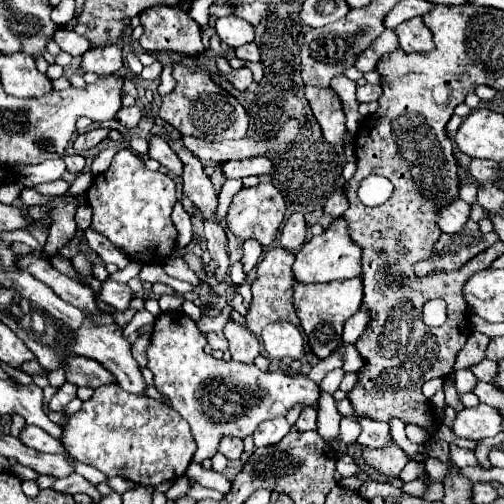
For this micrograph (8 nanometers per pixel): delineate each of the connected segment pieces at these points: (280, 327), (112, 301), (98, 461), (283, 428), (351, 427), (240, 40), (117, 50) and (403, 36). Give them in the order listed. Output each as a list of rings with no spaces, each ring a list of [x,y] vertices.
[[[273,322],[263,328],[261,342],[269,358],[303,358],[303,336],[291,322]]]
[[[111,278],[103,280],[101,282],[101,290],[95,294],[101,302],[113,306],[115,310],[127,310],[129,308],[129,302],[133,298],[133,292],[127,284],[119,284]]]
[[[115,382],[95,388],[93,396],[87,402],[83,402],[81,410],[73,414],[69,422],[63,426],[63,438],[59,442],[73,460],[95,466],[107,478],[121,476],[125,480],[131,480],[133,484],[153,486],[153,488],[161,482],[171,482],[181,478],[195,454],[195,440],[189,432],[189,426],[175,410],[171,410],[167,404],[159,400],[151,400],[139,394],[127,394]]]
[[[273,418],[259,424],[259,428],[253,432],[253,442],[257,448],[273,446],[275,442],[281,442],[289,430],[291,430],[291,424],[285,418]]]
[[[341,418],[341,434],[331,442],[331,445],[336,447],[339,444],[353,444],[359,434],[361,434],[361,426],[357,420]]]
[[[225,16],[215,20],[215,32],[219,34],[221,42],[229,48],[239,48],[243,44],[253,42],[253,26],[237,16]]]
[[[119,44],[111,46],[93,46],[83,54],[81,72],[95,72],[99,76],[107,76],[117,72],[123,66],[123,50]]]
[[[411,18],[409,22],[401,22],[395,28],[395,34],[399,38],[399,46],[405,52],[425,52],[435,48],[431,40],[431,32],[421,18]]]

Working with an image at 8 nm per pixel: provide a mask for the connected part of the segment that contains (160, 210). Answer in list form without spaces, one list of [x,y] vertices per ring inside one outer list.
[[[129,148],[119,150],[111,160],[109,170],[95,176],[87,190],[87,204],[93,210],[91,228],[125,250],[131,260],[159,266],[163,266],[175,246],[177,230],[171,222],[175,202],[175,182],[161,172],[147,170],[143,160]]]

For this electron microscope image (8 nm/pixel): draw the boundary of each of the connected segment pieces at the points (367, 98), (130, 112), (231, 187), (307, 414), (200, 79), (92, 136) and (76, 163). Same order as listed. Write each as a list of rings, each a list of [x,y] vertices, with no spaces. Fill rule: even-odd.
[[[363,84],[357,88],[357,100],[359,102],[373,102],[373,100],[379,100],[383,94],[381,86],[377,84]]]
[[[136,105],[131,106],[131,108],[121,108],[121,110],[117,112],[115,120],[119,120],[119,124],[123,124],[125,128],[133,130],[133,128],[137,128],[137,124],[139,124],[139,120],[141,120],[141,110],[139,110]]]
[[[225,180],[221,192],[219,192],[219,208],[215,208],[215,216],[217,221],[222,223],[226,217],[231,198],[241,190],[241,180]]]
[[[305,408],[305,410],[299,414],[299,418],[297,418],[295,426],[297,426],[297,430],[299,430],[299,432],[317,430],[317,412],[315,412],[313,408]]]
[[[175,64],[173,78],[175,78],[175,88],[171,94],[163,96],[159,108],[159,116],[167,124],[171,124],[183,136],[191,134],[209,140],[235,140],[245,136],[249,120],[243,106],[229,92],[219,88],[215,82],[211,82],[205,70],[189,70],[187,66]]]
[[[97,128],[97,130],[89,130],[85,134],[79,134],[73,142],[73,148],[75,150],[89,150],[93,146],[97,146],[101,140],[105,140],[109,134],[107,128]]]
[[[79,154],[65,156],[63,160],[65,160],[65,166],[67,166],[67,172],[71,172],[71,174],[79,174],[85,168],[85,158],[79,156]]]

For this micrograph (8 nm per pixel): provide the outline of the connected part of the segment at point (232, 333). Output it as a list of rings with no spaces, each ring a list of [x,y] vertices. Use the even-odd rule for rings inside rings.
[[[227,320],[223,326],[223,334],[229,340],[229,352],[233,360],[253,362],[255,356],[259,356],[259,340],[245,326],[237,324],[235,320]]]

